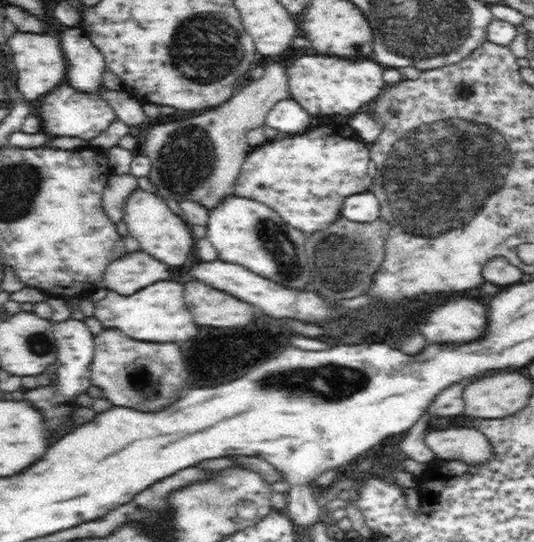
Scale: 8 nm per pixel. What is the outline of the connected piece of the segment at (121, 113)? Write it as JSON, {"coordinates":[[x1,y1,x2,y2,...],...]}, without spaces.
{"coordinates":[[103,86,103,92,99,96,109,102,117,118,127,126,141,126,149,120,143,112,142,104,133,98,128,89,117,92]]}

